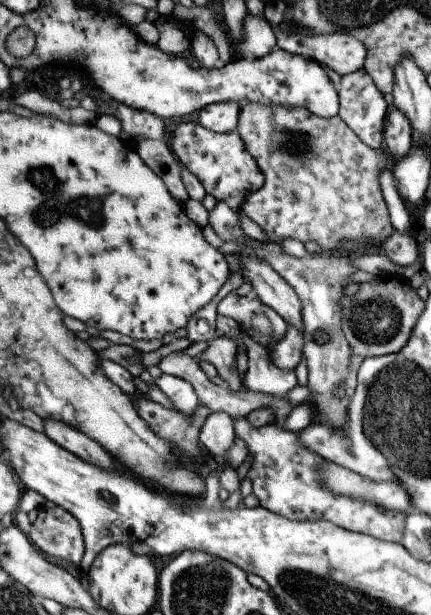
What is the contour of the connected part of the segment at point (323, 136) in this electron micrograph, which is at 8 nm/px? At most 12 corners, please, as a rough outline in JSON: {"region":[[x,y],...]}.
{"region":[[249,102],[237,128],[266,177],[240,213],[271,242],[394,229],[387,157],[340,115]]}

